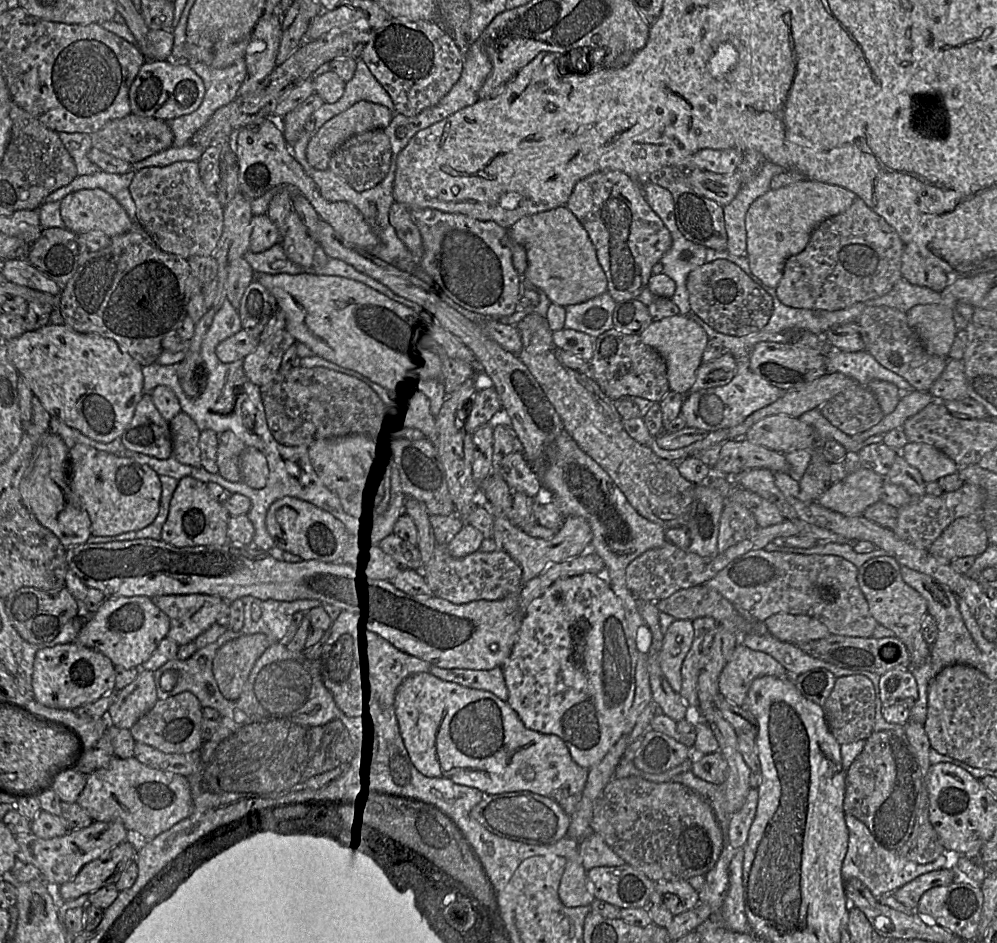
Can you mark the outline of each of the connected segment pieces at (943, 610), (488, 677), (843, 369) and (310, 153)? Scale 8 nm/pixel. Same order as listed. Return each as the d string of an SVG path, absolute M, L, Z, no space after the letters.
M901 566L901 575L906 584L923 596L927 602L928 614L933 616L937 622L938 635L931 645L929 653L930 663L935 669L935 675L943 668L954 664L970 665L978 669L977 665L980 663L981 652L964 623L959 608L959 599L956 595L947 585L906 566Z
M432 665L429 672L441 680L457 683L472 689L491 692L503 701L508 699L508 689L501 667L488 670L473 670L447 669Z
M866 349L857 352L830 351L826 354L826 374L839 372L867 387L874 380L895 384L903 394L916 391L904 378L883 367Z
M359 101L342 113L332 117L325 122L316 132L314 132L307 144L306 158L308 163L318 170L328 168L329 160L336 149L350 137L366 131L386 128L394 115L387 107L367 102Z

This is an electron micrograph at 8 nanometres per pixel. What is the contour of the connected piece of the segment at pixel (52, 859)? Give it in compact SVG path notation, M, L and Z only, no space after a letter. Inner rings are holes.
M93 821L79 830L70 830L65 835L41 839L33 833L15 836L18 845L16 859L36 866L47 885L61 885L73 879L88 862L99 858L119 843L129 839L129 832L121 822Z

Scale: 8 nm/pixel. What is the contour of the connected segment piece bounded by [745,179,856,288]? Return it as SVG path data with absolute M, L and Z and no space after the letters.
M810 179L770 189L758 197L747 210L745 228L746 257L761 285L777 287L787 259L805 249L811 233L821 222L847 210L855 198L855 193L844 187Z

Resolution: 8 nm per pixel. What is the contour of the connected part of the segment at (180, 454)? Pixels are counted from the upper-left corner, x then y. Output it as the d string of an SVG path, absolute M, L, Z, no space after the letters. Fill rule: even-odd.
M183 411L169 421L173 452L172 457L178 462L201 467L201 452L199 448L200 430L195 422Z

